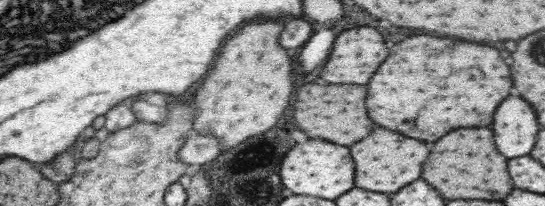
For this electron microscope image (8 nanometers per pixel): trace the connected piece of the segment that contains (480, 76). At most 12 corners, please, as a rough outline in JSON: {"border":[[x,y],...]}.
{"border":[[408,36],[370,118],[438,140],[492,124],[510,70],[482,44]]}

